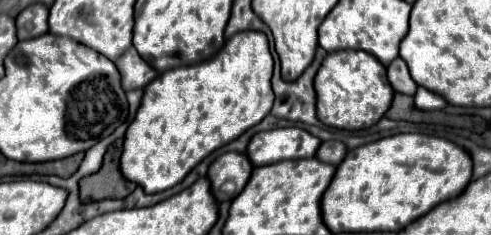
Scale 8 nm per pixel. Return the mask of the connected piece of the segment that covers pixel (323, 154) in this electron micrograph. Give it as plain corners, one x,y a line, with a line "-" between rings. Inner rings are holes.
323,141
321,147
319,147
319,153
317,153
317,159
325,161
325,163
339,165
345,159
345,153
347,153
345,143
341,143
341,141

